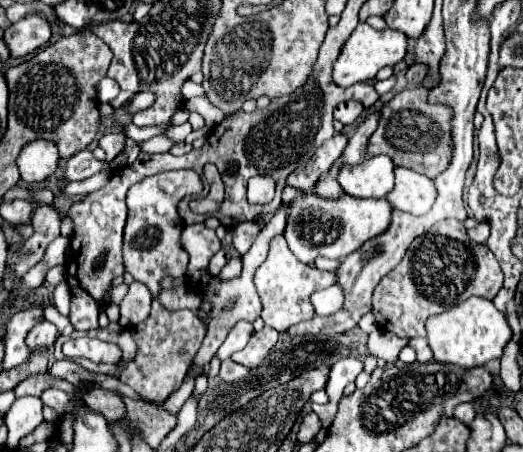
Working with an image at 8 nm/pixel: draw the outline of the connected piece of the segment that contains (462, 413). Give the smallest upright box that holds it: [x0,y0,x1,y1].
[454,404,474,424]

